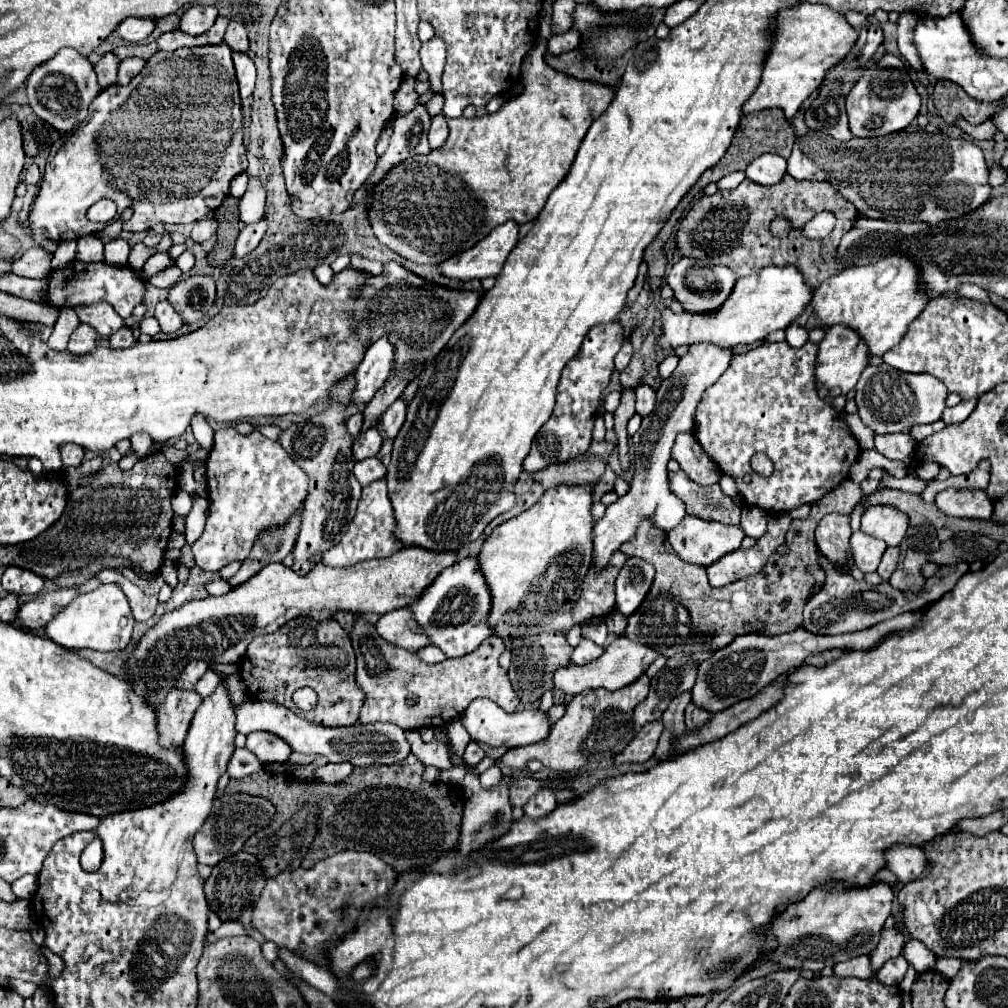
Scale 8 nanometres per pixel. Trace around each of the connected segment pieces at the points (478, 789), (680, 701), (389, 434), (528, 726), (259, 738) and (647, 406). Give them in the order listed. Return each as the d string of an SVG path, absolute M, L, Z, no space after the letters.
M467 766L465 780L461 782L465 792L465 814L463 814L463 826L461 826L461 838L459 838L459 852L469 854L471 850L477 850L485 842L491 842L493 838L503 836L509 830L509 824L513 820L511 816L511 804L509 804L509 784L511 778L505 776L497 786L483 788L479 782L479 776L473 772L475 766Z
M685 692L681 696L677 696L669 708L665 710L663 714L663 722L665 722L665 728L671 730L671 736L677 736L677 734L685 734L685 722L683 722L683 712L685 712L685 706L691 702L691 692Z
M401 396L383 414L383 436L385 438L393 440L397 436L397 430L401 430L405 422L405 414L407 414L407 402Z
M485 698L475 700L467 714L461 716L461 722L465 724L465 728L469 730L471 738L479 744L489 744L489 746L507 746L507 748L517 748L517 746L527 746L533 742L539 742L543 738L549 736L553 722L549 720L547 712L541 710L525 710L525 712L513 712L507 714L505 710L501 710L495 702L489 702Z
M251 732L247 736L247 748L257 754L261 762L283 762L293 752L283 738L271 732Z
M639 384L635 388L635 402L637 402L637 412L641 416L647 416L653 412L653 404L655 404L655 390L647 384Z

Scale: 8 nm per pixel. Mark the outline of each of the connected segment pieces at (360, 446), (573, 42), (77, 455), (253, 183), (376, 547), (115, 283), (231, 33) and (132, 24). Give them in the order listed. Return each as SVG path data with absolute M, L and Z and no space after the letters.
M377 428L363 430L353 442L355 460L365 460L365 458L377 456L379 450L381 450L381 444L383 444L383 436L381 436L381 432Z
M567 30L563 34L555 34L551 40L549 40L549 46L547 46L547 52L553 54L553 56L559 56L563 52L571 52L579 46L581 42L581 34L577 30Z
M63 444L59 446L59 452L61 452L61 460L63 460L63 466L81 466L83 462L83 448L79 444Z
M249 176L249 186L239 200L239 218L241 222L257 222L265 214L265 188L259 178Z
M377 480L369 486L363 488L359 506L357 506L357 514L349 526L349 530L345 532L345 536L341 538L341 542L327 550L323 554L323 562L329 566L353 566L357 562L363 560L371 560L371 558L389 558L393 556L397 550L401 550L401 542L397 542L397 538L393 538L393 512L391 512L391 502L385 490L385 480Z
M73 262L67 268L53 270L49 274L49 290L47 290L47 300L55 308L75 308L75 306L89 306L93 302L109 302L115 312L121 318L129 318L133 308L143 302L143 292L145 284L143 280L129 268L129 266L111 266L105 262L97 264L85 264L85 262Z
M231 20L229 28L225 32L225 42L235 50L235 52L247 52L249 50L249 38L247 38L247 30L241 22Z
M127 18L117 26L115 34L131 44L143 42L151 32L155 30L155 20L153 18Z

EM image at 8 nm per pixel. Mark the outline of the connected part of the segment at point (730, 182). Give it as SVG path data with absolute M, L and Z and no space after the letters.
M733 172L733 174L723 176L723 178L717 182L717 186L719 186L719 188L737 188L743 180L745 180L745 174L743 174L743 172Z

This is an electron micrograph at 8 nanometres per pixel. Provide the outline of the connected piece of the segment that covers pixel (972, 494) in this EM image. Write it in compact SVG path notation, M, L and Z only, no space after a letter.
M947 488L935 496L935 504L943 514L957 518L981 518L993 516L993 502L985 490L955 490Z

